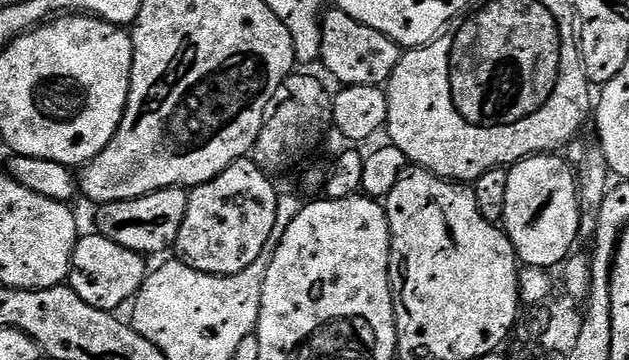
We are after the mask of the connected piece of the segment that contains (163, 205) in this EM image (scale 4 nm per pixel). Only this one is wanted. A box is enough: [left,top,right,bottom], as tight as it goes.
[96,187,189,257]

